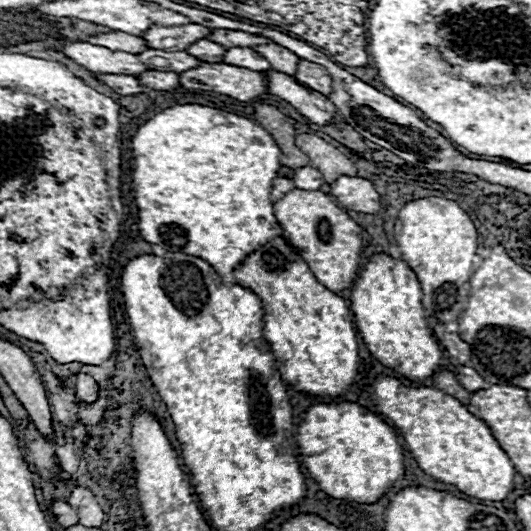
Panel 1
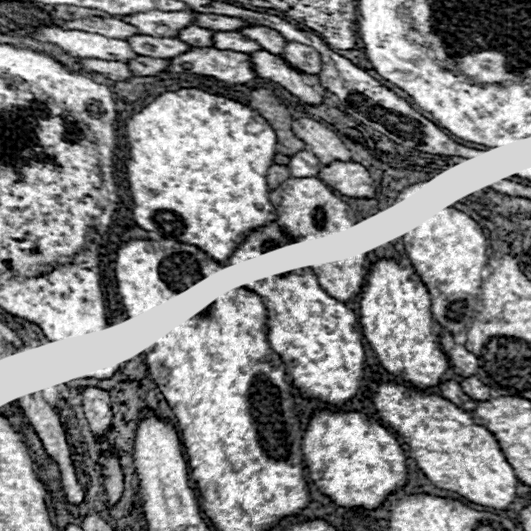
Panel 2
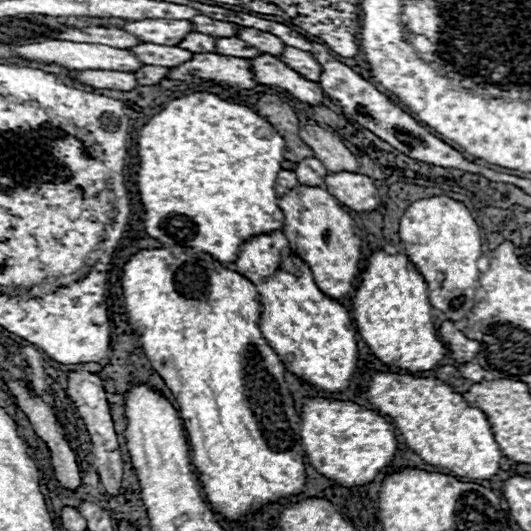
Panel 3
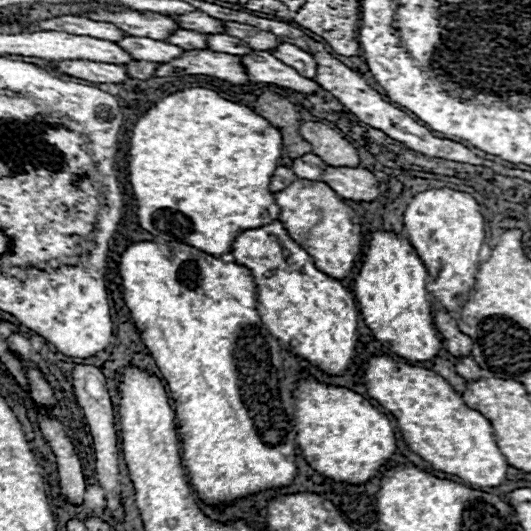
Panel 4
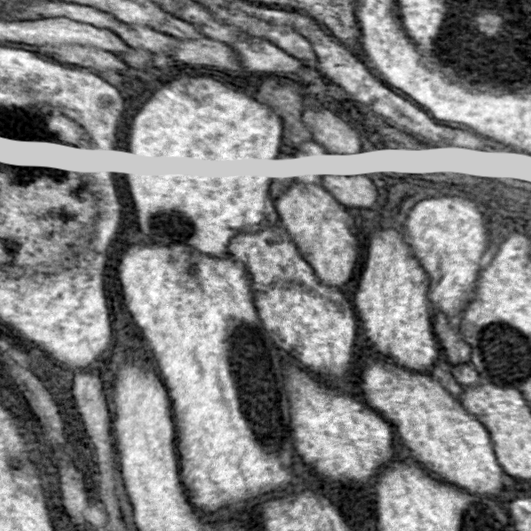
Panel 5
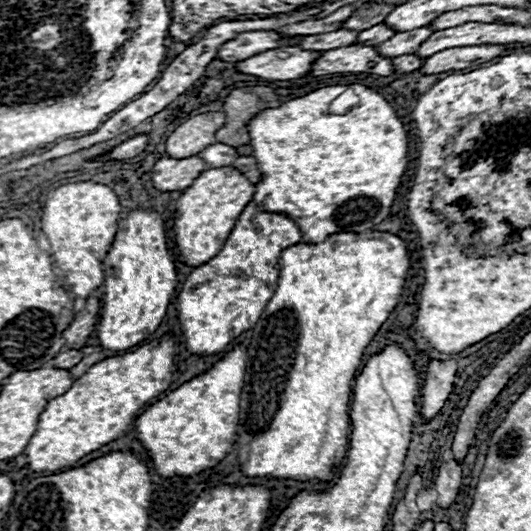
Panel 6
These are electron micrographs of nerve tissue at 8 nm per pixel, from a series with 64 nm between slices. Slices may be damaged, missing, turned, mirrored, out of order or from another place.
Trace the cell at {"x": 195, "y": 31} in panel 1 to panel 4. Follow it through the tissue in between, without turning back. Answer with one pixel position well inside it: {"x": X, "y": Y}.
{"x": 156, "y": 27}

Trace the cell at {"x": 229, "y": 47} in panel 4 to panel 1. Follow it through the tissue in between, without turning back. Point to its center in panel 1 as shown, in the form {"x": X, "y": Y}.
{"x": 248, "y": 58}

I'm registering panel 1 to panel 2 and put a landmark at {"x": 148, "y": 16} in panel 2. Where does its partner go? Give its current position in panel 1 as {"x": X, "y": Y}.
{"x": 153, "y": 26}

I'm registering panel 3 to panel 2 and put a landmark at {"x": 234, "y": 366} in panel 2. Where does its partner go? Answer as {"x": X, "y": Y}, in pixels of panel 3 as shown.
{"x": 232, "y": 358}

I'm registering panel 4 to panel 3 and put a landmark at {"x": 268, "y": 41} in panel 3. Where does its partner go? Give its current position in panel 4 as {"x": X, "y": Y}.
{"x": 268, "y": 43}

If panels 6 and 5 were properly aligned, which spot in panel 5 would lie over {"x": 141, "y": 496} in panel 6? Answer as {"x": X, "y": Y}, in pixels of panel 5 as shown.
{"x": 383, "y": 498}

